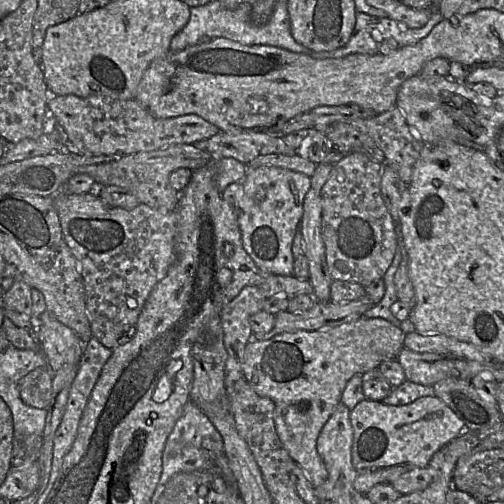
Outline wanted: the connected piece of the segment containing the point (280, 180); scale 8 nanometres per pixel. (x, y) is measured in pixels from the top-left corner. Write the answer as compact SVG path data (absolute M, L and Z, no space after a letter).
M275 166L248 170L241 181L243 196L234 208L245 251L255 264L270 275L294 275L294 237L304 215L304 200L311 188L311 177Z

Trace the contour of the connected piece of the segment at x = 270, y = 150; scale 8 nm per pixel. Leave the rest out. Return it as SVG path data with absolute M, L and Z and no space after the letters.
M219 132L210 138L194 143L194 145L208 151L214 161L219 161L222 158L235 158L246 165L259 156L298 153L284 141L283 136L268 132L239 134Z

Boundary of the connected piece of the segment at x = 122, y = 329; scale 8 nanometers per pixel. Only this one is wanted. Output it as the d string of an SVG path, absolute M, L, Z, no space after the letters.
M60 191L51 198L59 216L64 240L80 266L92 336L107 348L113 349L126 341L150 292L166 276L175 259L176 210L161 213L142 203L132 210L111 207L94 191L84 194Z

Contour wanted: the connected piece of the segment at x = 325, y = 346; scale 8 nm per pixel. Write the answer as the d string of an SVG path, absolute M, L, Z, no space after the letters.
M364 316L355 319L351 322L347 322L344 324L341 324L336 327L331 327L331 328L326 328L326 329L320 329L320 330L315 330L315 331L305 331L305 330L299 330L296 332L286 332L286 333L280 333L277 334L269 339L264 339L264 340L256 340L254 339L253 335L252 338L249 340L249 342L246 344L245 347L245 353L244 353L244 362L243 362L243 372L244 376L249 383L249 385L255 390L255 392L264 397L270 398L274 404L275 404L275 410L274 410L274 422L275 422L275 427L276 427L276 432L278 434L278 437L280 441L282 442L283 446L285 449L288 451L289 455L291 458L298 464L306 473L308 479L312 483L315 493L320 500L320 502L326 502L326 480L328 477L328 471L325 467L325 464L317 452L316 448L316 442L317 438L333 413L334 409L336 406L342 402L342 393L346 387L347 382L349 379L357 374L361 373L363 374L364 372L367 372L375 367L378 367L380 363L384 360L388 359L396 359L398 353L400 350L404 347L404 337L405 337L405 332L401 330L401 328L395 326L388 320L384 318L366 318Z

